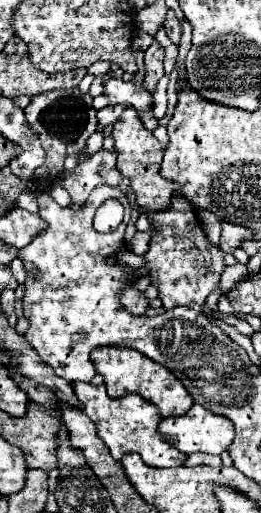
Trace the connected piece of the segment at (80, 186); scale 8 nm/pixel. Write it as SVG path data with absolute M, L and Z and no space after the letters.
M99 149L85 163L79 163L73 171L63 171L59 185L73 191L73 203L85 203L89 191L99 185L127 187L129 181L115 167L115 151Z

